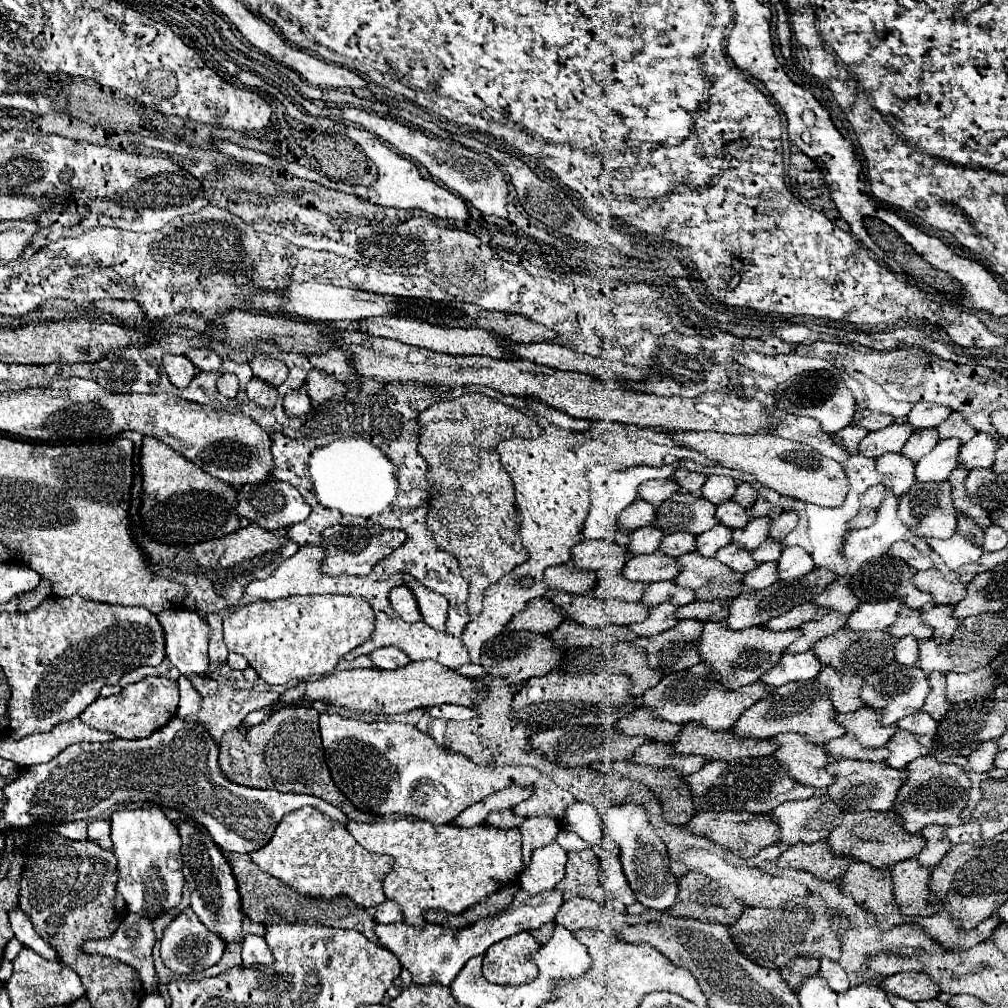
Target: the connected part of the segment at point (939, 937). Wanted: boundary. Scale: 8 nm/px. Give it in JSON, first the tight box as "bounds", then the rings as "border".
{"bounds":[911,911,999,951],"border":[[[945,911],[943,913],[935,913],[931,917],[913,917],[911,921],[919,923],[921,931],[927,933],[933,941],[937,941],[947,951],[969,949],[969,947],[985,941],[987,937],[991,937],[993,929],[999,925],[997,917],[989,917],[979,927],[975,927],[971,931],[961,931],[961,929],[953,927],[951,917]]]}

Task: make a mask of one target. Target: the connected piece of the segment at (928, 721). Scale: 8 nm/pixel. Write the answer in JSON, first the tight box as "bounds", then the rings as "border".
{"bounds":[895,711,937,737],"border":[[[919,711],[919,713],[913,713],[901,721],[895,723],[897,729],[903,729],[903,731],[909,731],[909,733],[915,733],[917,737],[923,737],[923,735],[929,735],[933,737],[935,731],[937,731],[937,721],[931,719],[927,713]]]}

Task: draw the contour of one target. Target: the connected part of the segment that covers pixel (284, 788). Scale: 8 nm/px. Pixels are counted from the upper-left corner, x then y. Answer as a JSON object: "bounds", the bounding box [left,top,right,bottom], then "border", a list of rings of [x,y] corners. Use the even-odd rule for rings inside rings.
{"bounds":[219,707,387,823],"border":[[[289,707],[273,713],[263,723],[249,727],[247,731],[231,729],[219,743],[219,769],[223,777],[245,787],[277,789],[281,793],[307,793],[321,797],[337,805],[349,819],[363,823],[381,823],[387,817],[373,817],[359,811],[339,789],[329,775],[329,767],[323,757],[319,735],[319,713],[313,707]]]}

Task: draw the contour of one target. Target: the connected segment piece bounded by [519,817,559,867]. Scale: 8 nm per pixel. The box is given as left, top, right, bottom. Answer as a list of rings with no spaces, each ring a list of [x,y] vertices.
[[[529,817],[519,827],[519,831],[523,835],[523,861],[527,867],[531,861],[531,853],[537,847],[549,845],[555,841],[555,837],[559,833],[559,823],[551,817]]]

